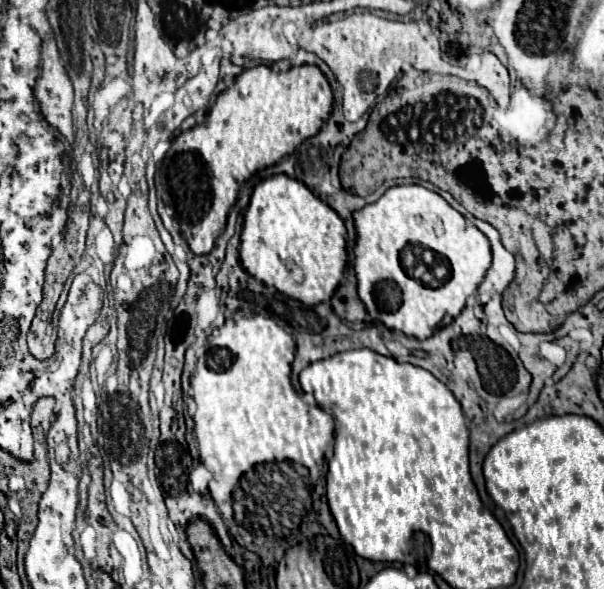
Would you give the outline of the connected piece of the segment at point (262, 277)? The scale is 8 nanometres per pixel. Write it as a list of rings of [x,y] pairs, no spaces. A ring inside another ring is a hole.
[[[284,173],[274,175],[252,191],[244,217],[240,261],[252,277],[304,305],[328,303],[348,261],[344,221],[306,185]]]

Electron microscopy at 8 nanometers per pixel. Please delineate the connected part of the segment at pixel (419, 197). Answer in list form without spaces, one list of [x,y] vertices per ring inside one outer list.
[[[422,185],[390,187],[376,203],[356,211],[354,223],[358,233],[354,269],[358,277],[358,295],[364,301],[366,311],[388,329],[402,331],[416,339],[426,339],[434,333],[434,329],[450,325],[464,309],[466,299],[476,293],[492,263],[492,251],[486,235],[450,207],[444,197]]]

